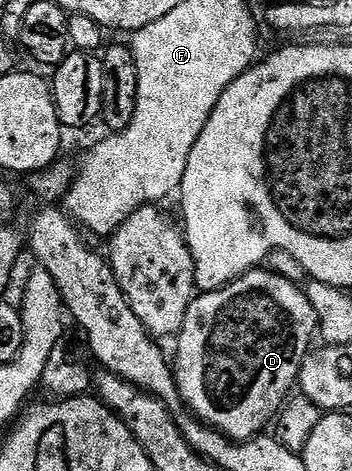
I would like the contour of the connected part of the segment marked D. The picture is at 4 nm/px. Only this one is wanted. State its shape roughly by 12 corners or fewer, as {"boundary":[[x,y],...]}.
{"boundary":[[250,268],[176,335],[189,413],[234,439],[277,419],[318,317]]}

